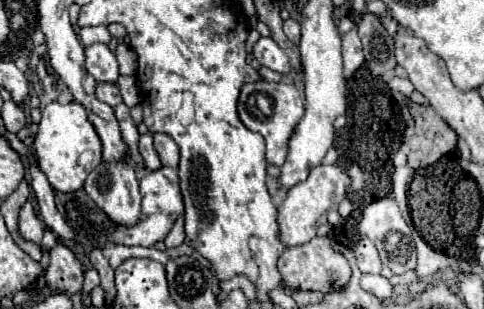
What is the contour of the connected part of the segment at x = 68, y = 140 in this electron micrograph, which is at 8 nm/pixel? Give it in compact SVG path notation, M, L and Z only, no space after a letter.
M50 102L38 124L38 136L34 140L34 152L40 170L48 176L50 184L58 192L76 192L84 186L86 176L102 162L102 142L88 120L86 108L78 102L66 106Z

